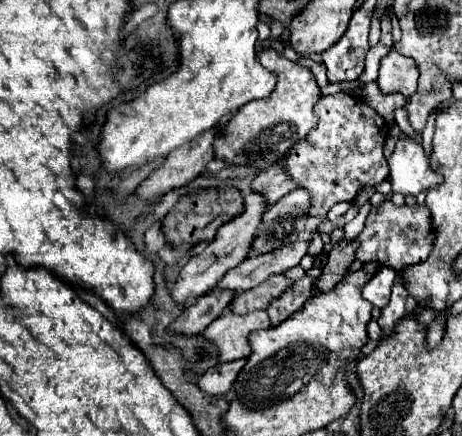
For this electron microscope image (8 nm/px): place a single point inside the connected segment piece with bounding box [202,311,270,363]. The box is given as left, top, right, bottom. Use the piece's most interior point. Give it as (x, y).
(229, 333)

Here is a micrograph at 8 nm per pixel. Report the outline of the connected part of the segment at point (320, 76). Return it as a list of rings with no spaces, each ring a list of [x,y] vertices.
[[[298,59],[298,65],[304,65],[304,67],[310,67],[310,71],[314,71],[314,77],[316,77],[316,83],[322,87],[328,83],[326,79],[326,69],[322,63],[316,63],[316,61],[308,61],[308,59]]]

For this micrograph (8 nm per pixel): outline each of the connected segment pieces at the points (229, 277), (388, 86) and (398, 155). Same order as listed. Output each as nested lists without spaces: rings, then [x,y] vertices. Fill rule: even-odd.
[[[294,241],[278,251],[266,253],[266,255],[256,255],[256,257],[248,257],[244,263],[240,263],[238,267],[230,269],[220,281],[218,281],[218,289],[228,289],[228,291],[246,291],[256,287],[258,283],[262,283],[264,279],[278,275],[294,265],[300,263],[300,259],[304,257],[308,247],[308,241]]]
[[[394,49],[386,57],[382,57],[380,77],[376,83],[384,95],[402,93],[404,97],[410,97],[416,93],[416,79],[418,69],[410,57],[398,55]]]
[[[404,139],[396,143],[394,153],[388,157],[390,165],[390,183],[392,193],[402,193],[404,197],[416,197],[422,191],[428,191],[442,183],[442,177],[430,169],[430,161],[424,157],[422,145]]]

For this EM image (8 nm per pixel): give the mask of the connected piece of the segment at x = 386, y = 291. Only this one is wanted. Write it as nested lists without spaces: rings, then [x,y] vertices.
[[[380,265],[378,271],[376,271],[376,275],[366,283],[362,295],[374,307],[382,309],[382,307],[386,307],[386,303],[390,299],[390,289],[392,289],[394,281],[396,281],[396,271],[390,269],[390,267],[386,267],[386,265]]]

